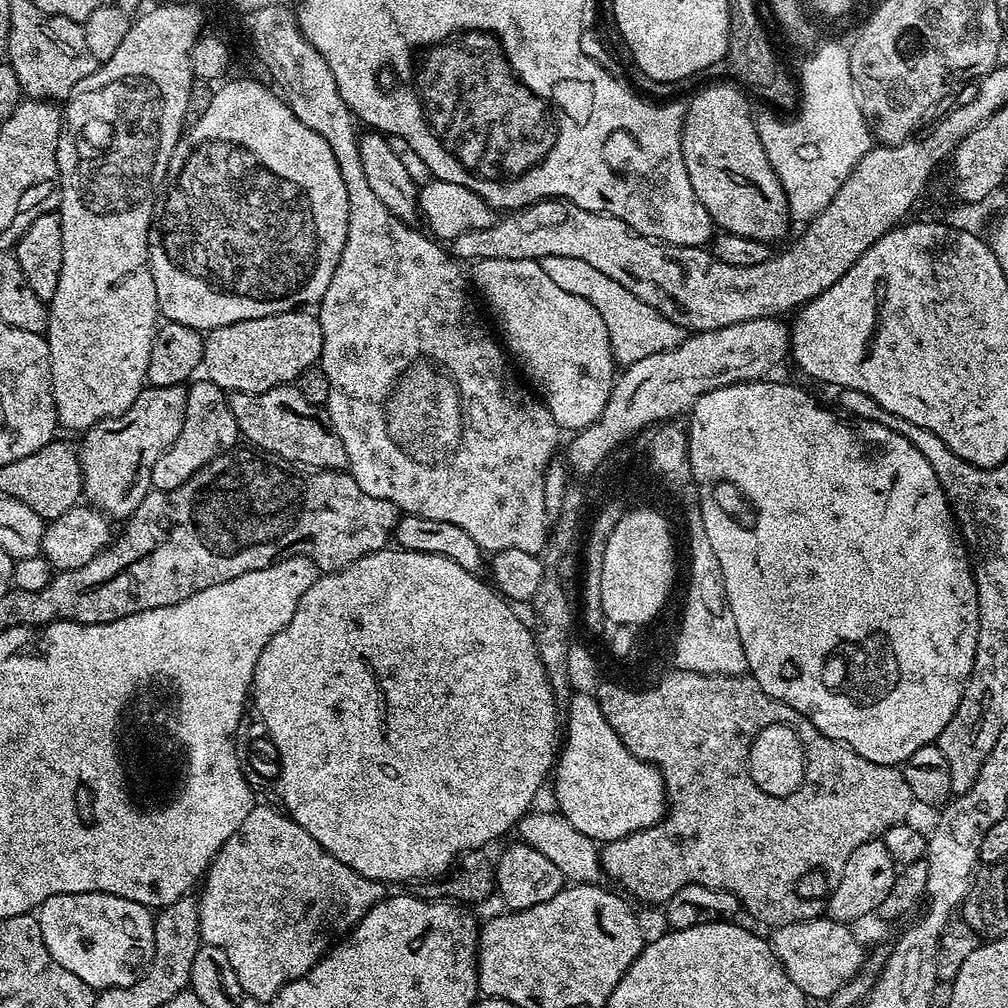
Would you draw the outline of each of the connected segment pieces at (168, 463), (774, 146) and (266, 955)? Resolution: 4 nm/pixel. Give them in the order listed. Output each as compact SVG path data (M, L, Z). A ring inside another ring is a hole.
M193 379L187 385L186 418L182 422L178 438L174 438L168 451L152 467L152 487L155 491L178 490L178 486L198 474L202 466L206 466L223 452L233 451L241 439L238 422L234 422L234 413L230 411L229 393L218 387L213 380L199 379Z
M824 42L812 53L814 53L813 56L801 66L800 76L798 72L798 113L800 112L800 117L798 117L797 120L779 120L776 116L762 116L762 114L756 116L758 138L762 138L762 146L766 150L766 158L770 158L770 166L774 166L774 174L778 174L778 180L782 182L782 186L786 190L789 209L795 210L795 219L797 216L800 222L807 222L814 219L817 212L826 210L826 206L830 206L830 200L834 198L834 194L838 194L838 190L842 184L850 178L850 174L854 168L858 166L858 162L874 147L872 131L868 128L866 118L860 109L860 97L856 94L856 83L854 82L852 71L850 70L850 58L848 57L849 49L845 47L845 45L843 48L840 44L826 44L826 42Z
M260 803L253 806L242 826L226 838L222 850L212 859L198 895L201 941L226 950L245 997L261 1002L270 1002L289 982L305 976L334 942L347 936L386 896L381 881L366 878L358 870L350 870L346 862L338 862L298 822L277 808Z

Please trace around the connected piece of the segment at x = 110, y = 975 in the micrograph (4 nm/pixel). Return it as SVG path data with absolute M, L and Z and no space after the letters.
M105 892L54 894L40 904L38 919L42 926L42 942L46 942L50 958L54 958L58 966L70 970L70 974L78 974L78 978L82 978L82 982L86 982L94 990L129 988L138 983L152 965L152 957L156 955L153 913L138 902L130 902L130 898L118 898Z

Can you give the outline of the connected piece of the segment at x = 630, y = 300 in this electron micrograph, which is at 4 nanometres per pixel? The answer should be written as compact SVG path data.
M551 256L542 261L544 269L550 274L551 280L561 290L570 294L578 294L578 298L586 298L598 314L602 314L602 322L606 322L606 330L612 347L612 359L617 365L627 366L634 362L642 362L642 358L650 358L650 354L662 354L666 350L679 346L682 329L670 318L666 318L654 306L642 302L626 290L619 282L614 282L607 274L602 274L590 262L582 262L582 258L562 258Z

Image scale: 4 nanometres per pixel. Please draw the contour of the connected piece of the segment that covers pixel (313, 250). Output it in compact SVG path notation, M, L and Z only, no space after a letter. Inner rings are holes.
M231 80L221 83L213 91L212 101L206 114L198 117L181 135L178 146L170 158L170 166L162 189L162 199L159 201L152 229L148 232L148 261L154 278L156 307L159 315L165 321L190 326L197 330L230 326L234 322L242 322L250 318L262 318L270 314L291 312L315 305L326 294L326 286L330 286L330 278L334 278L338 258L342 258L342 246L346 246L348 229L346 182L342 182L342 174L338 174L338 162L334 162L334 150L326 146L326 138L310 130L306 122L298 122L288 101L283 95L273 91L267 83L264 85L256 80Z

